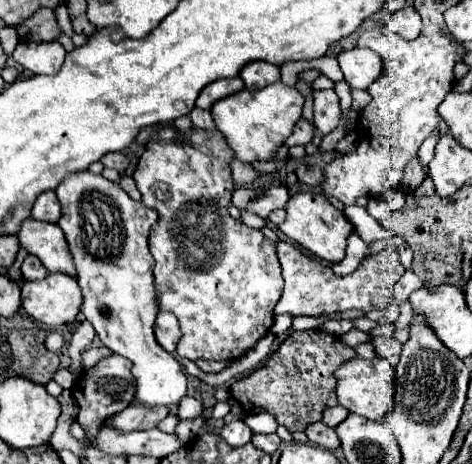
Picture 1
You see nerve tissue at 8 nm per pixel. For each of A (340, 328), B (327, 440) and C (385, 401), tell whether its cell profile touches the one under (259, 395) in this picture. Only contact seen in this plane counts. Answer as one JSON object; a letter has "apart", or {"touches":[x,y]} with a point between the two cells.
{"A":{"touches":[329,333]},"B":{"touches":[311,423]},"C":{"touches":[335,377]}}

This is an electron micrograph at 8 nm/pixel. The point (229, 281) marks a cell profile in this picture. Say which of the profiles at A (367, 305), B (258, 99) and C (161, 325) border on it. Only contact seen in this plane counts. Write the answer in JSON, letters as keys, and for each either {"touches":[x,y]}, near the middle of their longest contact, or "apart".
{"A":{"touches":[281,276]},"B":{"touches":[226,143]},"C":{"touches":[178,325]}}

